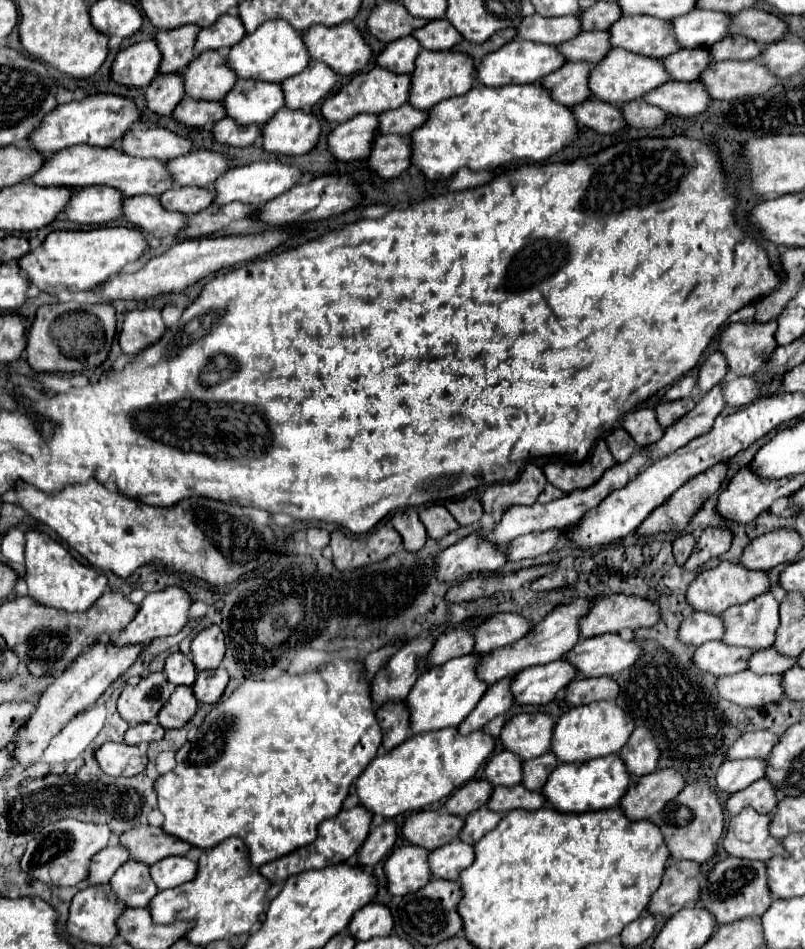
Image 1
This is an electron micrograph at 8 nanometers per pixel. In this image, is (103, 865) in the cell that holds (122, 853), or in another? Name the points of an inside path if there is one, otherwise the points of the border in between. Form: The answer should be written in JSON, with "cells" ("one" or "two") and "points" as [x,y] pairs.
{"cells":"one","points":[[110,854]]}

